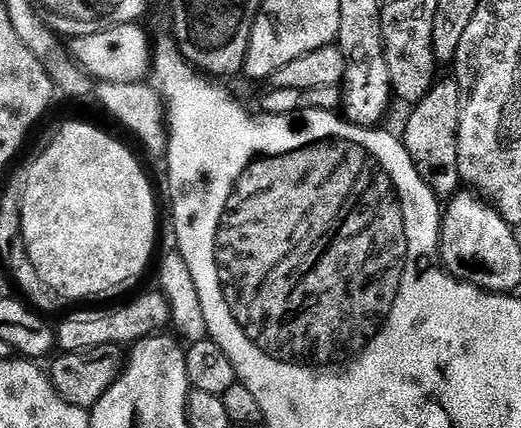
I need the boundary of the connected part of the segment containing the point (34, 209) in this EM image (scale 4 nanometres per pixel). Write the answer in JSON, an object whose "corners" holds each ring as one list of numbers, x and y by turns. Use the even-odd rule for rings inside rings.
{"corners":[[68,124,48,144,48,149,37,158,28,172,28,180,23,181,24,195,20,197,22,210,22,234,26,242,26,250,30,254,30,262,38,269,38,274,65,301,88,300,91,296,108,296,119,290,123,284,136,280,148,268,152,260,152,251,156,248,156,196,152,193,152,184,144,173,136,156,124,144,119,144,112,136,107,136,100,128,92,124]]}

